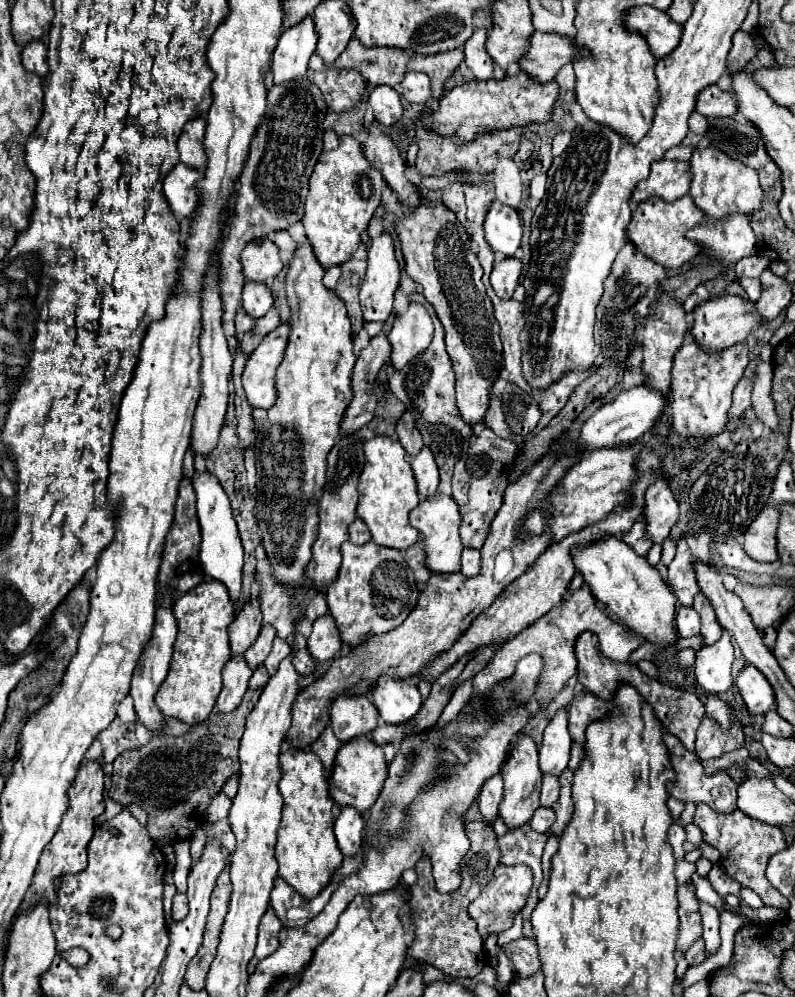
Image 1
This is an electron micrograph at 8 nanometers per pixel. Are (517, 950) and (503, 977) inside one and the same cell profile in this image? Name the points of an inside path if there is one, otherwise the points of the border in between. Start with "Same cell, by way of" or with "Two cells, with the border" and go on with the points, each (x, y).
Two cells, with the border (500, 951), (504, 952), (508, 956), (508, 959), (512, 962), (513, 974), (515, 978)

